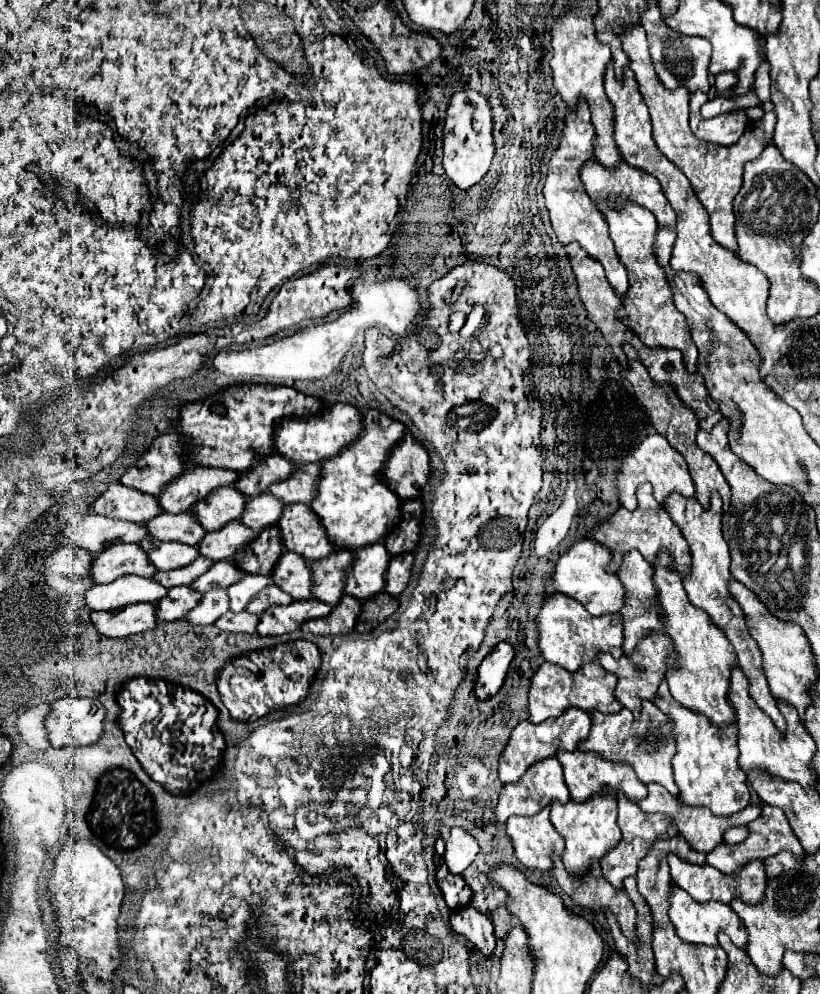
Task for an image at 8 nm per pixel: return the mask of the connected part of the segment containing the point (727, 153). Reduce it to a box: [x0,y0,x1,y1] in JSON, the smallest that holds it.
[621,25,775,253]

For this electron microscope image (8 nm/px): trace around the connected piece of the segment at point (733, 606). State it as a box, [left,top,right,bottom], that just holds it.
[663,493,785,731]

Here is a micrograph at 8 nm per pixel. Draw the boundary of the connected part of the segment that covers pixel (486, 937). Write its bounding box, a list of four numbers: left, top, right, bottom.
[451,907,495,957]

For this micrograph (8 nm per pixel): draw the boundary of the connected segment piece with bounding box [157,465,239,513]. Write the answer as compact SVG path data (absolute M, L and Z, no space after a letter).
M189 467L185 477L177 477L165 487L165 493L157 495L161 507L177 507L175 511L165 513L185 513L195 501L205 499L213 489L223 485L233 485L239 473L229 469L213 469L213 467Z

